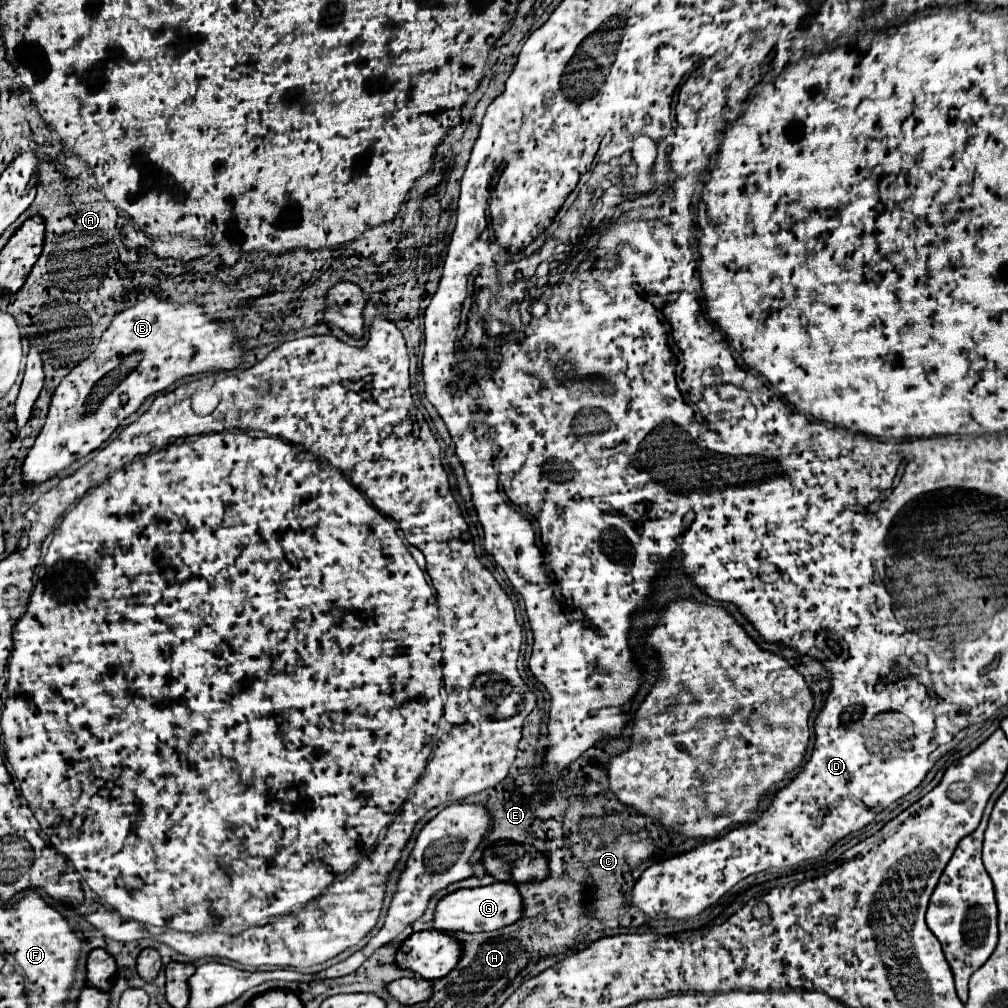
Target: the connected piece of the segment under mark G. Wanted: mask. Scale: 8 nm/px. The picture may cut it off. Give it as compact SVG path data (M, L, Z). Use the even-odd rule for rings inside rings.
M491 883L487 887L475 889L457 889L445 895L437 907L433 917L433 929L443 933L467 931L467 933L481 933L481 931L495 931L505 925L515 923L521 917L521 897L515 883Z

